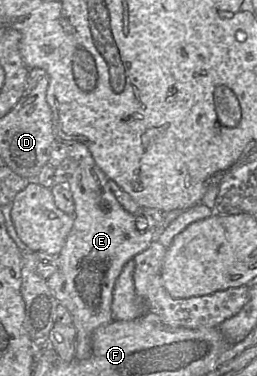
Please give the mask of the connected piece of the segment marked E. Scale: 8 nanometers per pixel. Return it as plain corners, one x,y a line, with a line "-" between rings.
82,143
68,145
67,156
55,168
55,184
66,185
73,195
74,224
58,255
57,270
46,281
55,298
72,316
76,328
77,360
90,357
93,331
113,320
113,290
124,265
156,239
153,229
137,230
135,216
120,205
108,186
108,180

